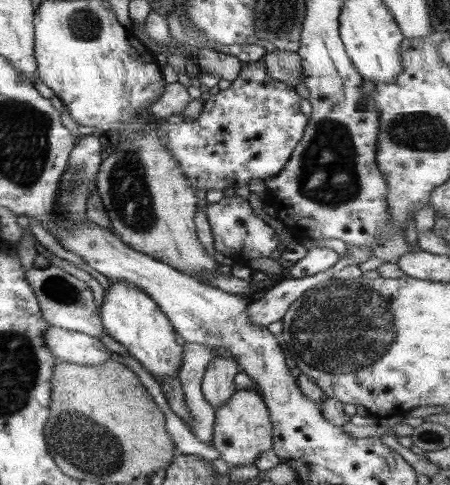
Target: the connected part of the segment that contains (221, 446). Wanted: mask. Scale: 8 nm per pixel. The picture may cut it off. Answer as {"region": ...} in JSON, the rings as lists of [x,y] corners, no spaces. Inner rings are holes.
{"region":[[[241,389],[227,403],[215,408],[213,426],[214,448],[218,449],[230,467],[253,463],[257,456],[273,445],[273,428],[264,399],[255,390]]]}

